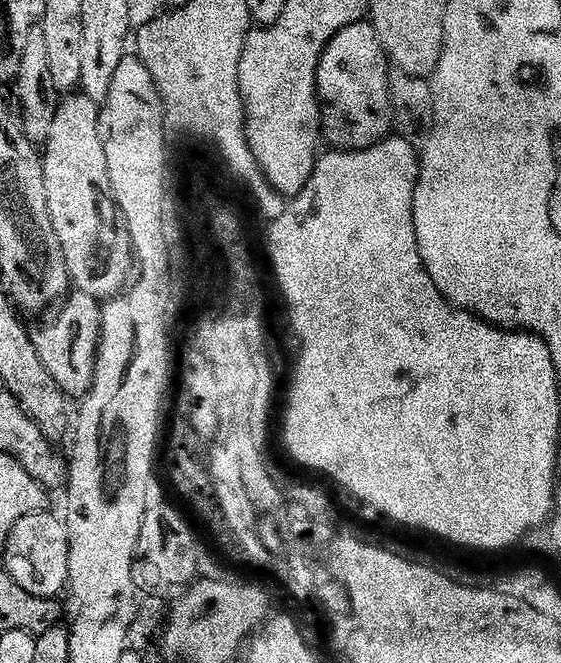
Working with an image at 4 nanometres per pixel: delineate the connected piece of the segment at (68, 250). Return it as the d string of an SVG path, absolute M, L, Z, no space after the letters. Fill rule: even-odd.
M68 94L61 100L64 101L59 101L54 114L54 126L50 126L50 134L42 145L48 221L52 223L51 233L58 245L58 251L64 265L68 267L69 277L75 282L79 291L97 298L104 298L115 293L121 287L119 284L127 278L130 248L121 233L120 237L114 229L104 228L104 224L108 224L112 220L108 211L113 211L114 201L102 187L108 181L108 167L106 166L106 154L102 150L102 138L100 137L100 108L97 101L91 100L83 94ZM104 252L106 268L102 271L100 267L92 266L92 264L97 258L102 257Z

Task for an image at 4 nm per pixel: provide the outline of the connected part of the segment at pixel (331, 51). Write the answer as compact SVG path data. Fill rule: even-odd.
M361 22L354 26L346 26L326 46L322 58L318 62L316 75L316 98L320 101L320 130L325 141L328 140L333 149L342 152L357 152L379 144L393 131L392 103L388 89L390 61L382 50L378 34L370 22Z

